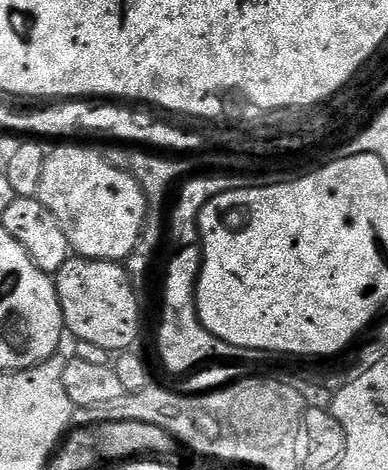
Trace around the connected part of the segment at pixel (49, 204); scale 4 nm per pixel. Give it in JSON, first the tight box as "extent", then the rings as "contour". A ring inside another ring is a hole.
{"extent":[38,143,150,262],"contour":[[[72,143],[57,144],[60,146],[48,153],[42,167],[42,183],[38,194],[40,201],[46,211],[50,211],[54,219],[58,219],[62,231],[66,231],[68,248],[75,256],[85,257],[88,261],[127,262],[130,251],[134,251],[150,217],[148,198],[127,168],[119,169],[118,166],[111,165],[102,154],[95,153],[92,149],[68,144]]]}

